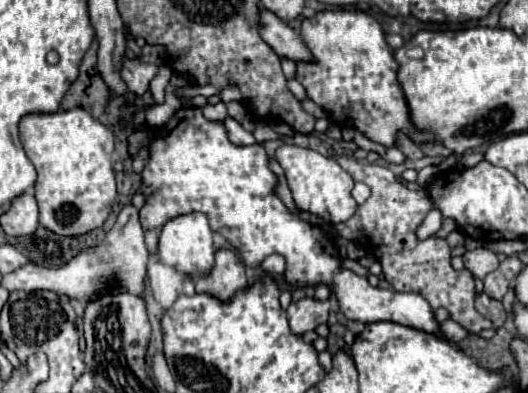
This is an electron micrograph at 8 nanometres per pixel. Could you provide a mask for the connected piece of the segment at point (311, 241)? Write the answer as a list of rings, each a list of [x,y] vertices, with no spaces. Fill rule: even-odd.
[[[182,108],[162,128],[144,126],[128,136],[128,154],[132,158],[142,148],[150,152],[148,164],[140,172],[140,188],[146,196],[146,204],[140,208],[144,230],[162,228],[168,220],[182,214],[202,212],[208,216],[210,228],[222,234],[242,254],[248,268],[260,266],[272,252],[284,256],[284,280],[292,286],[328,286],[348,320],[362,324],[396,322],[438,334],[432,308],[420,294],[374,288],[368,278],[348,268],[344,270],[334,238],[328,238],[320,226],[302,222],[284,206],[274,194],[278,178],[268,168],[268,156],[262,144],[236,146],[228,140],[222,122],[206,120],[202,108]]]

